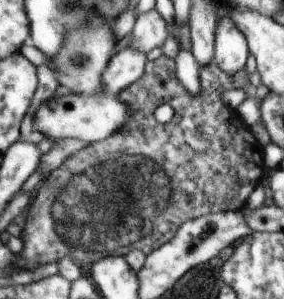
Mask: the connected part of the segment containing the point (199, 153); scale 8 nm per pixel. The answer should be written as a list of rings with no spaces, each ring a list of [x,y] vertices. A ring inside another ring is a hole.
[[[160,56],[157,60],[148,61],[146,64],[146,71],[142,78],[137,82],[134,82],[130,89],[125,89],[120,95],[114,97],[117,100],[123,101],[125,104],[131,104],[134,102],[134,106],[131,106],[131,120],[129,124],[126,124],[125,128],[122,128],[119,132],[112,134],[112,137],[103,139],[102,141],[89,144],[86,148],[74,152],[68,159],[57,169],[54,170],[46,178],[42,178],[35,186],[35,192],[32,200],[29,203],[29,207],[26,216],[26,226],[22,230],[21,239],[24,243],[24,249],[20,250],[19,254],[16,254],[17,260],[16,266],[19,269],[35,270],[37,267],[43,266],[47,263],[57,263],[58,260],[64,256],[69,256],[77,263],[83,266],[92,264],[96,260],[101,260],[102,257],[123,257],[130,251],[140,250],[144,252],[144,255],[155,252],[158,248],[167,244],[180,229],[180,226],[191,219],[196,219],[200,215],[208,215],[209,213],[220,213],[229,211],[240,211],[247,204],[247,200],[253,189],[261,185],[264,175],[264,160],[262,153],[262,146],[258,144],[258,140],[254,138],[252,130],[240,120],[238,112],[234,110],[234,116],[230,112],[230,106],[222,104],[218,96],[223,96],[225,91],[234,89],[236,82],[234,78],[224,73],[218,65],[212,62],[209,66],[200,67],[201,77],[201,92],[199,95],[192,96],[192,93],[188,93],[184,89],[183,84],[178,78],[178,74],[175,72],[175,60],[167,58],[166,56]],[[163,104],[169,104],[175,111],[174,117],[170,122],[166,124],[159,124],[154,118],[155,110]]]

